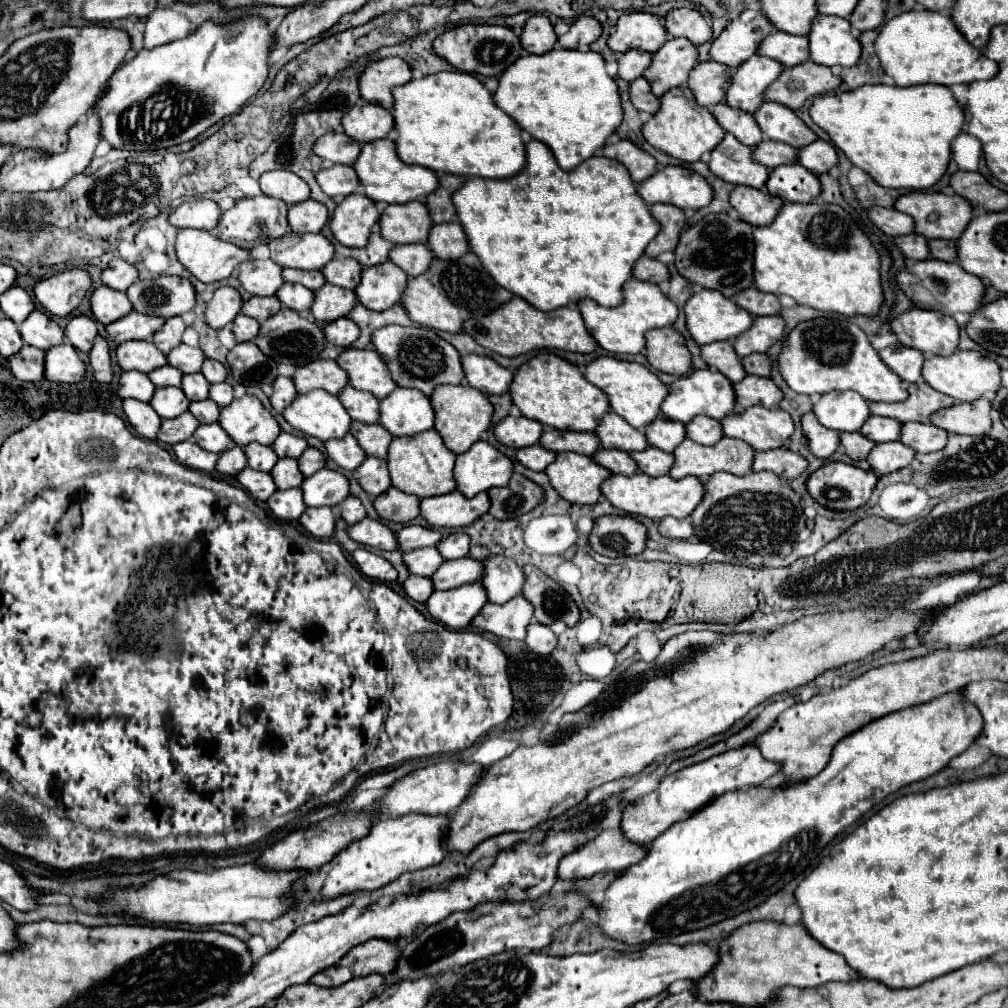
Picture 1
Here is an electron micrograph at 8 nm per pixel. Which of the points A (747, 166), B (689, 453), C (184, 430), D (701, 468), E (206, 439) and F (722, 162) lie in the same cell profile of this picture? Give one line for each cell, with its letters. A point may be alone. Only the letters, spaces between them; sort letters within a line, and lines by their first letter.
A F
B D
C
E

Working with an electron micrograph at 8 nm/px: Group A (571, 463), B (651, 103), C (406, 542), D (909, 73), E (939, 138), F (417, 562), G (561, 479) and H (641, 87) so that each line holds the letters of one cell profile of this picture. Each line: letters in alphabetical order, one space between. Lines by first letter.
A G
B H
C
D
E
F

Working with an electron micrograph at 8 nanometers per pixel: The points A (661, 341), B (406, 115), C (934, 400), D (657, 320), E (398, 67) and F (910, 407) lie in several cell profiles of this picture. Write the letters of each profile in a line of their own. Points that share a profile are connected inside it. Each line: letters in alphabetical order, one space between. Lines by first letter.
A
B
C F
D
E

